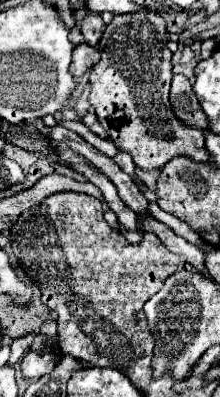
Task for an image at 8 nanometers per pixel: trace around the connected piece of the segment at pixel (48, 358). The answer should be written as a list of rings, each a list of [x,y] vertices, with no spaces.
[[[60,349],[56,350],[56,353],[51,354],[39,354],[30,350],[21,362],[21,370],[24,376],[24,380],[33,379],[38,380],[45,374],[50,374],[58,364],[63,354]]]

